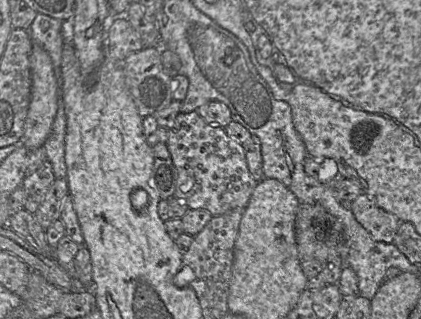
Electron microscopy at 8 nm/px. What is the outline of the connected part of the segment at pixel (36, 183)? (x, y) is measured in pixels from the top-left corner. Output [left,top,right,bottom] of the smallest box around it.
[22,161,55,214]

